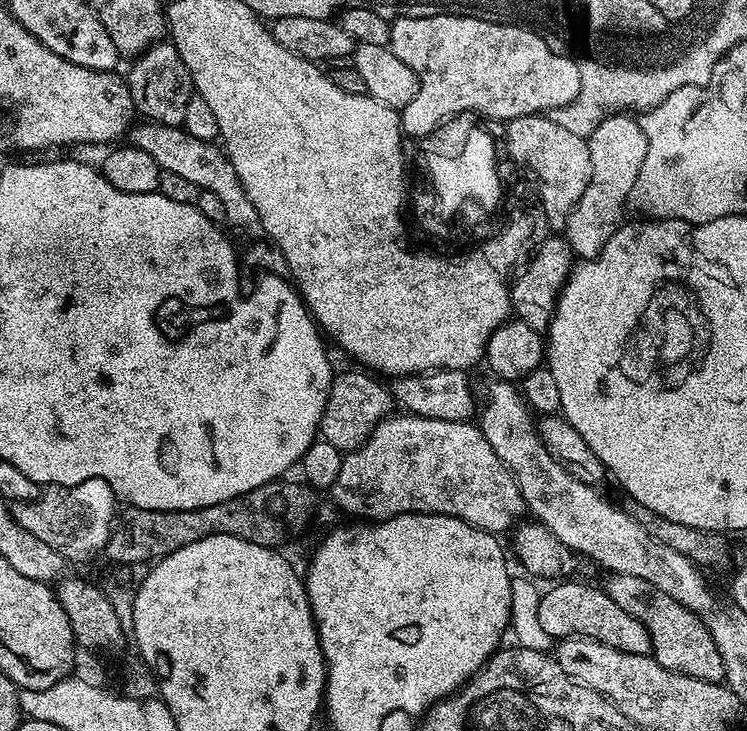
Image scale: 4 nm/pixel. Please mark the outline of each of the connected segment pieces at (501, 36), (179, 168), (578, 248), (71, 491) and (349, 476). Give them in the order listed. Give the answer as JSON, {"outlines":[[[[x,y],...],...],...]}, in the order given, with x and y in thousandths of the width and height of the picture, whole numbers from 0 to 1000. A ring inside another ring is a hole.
{"outlines":[[[[533,22],[523,29],[523,68],[554,96],[562,109],[560,129],[535,153],[537,176],[548,187],[574,186],[596,164],[617,156],[636,156],[655,161],[664,153],[663,142],[677,156],[680,164],[695,159],[716,159],[738,155],[740,148],[755,148],[776,127],[776,97],[763,77],[750,77],[734,67],[722,42],[693,33],[663,33],[628,22]],[[680,88],[680,137],[675,137],[675,120],[664,115],[675,104],[669,92]]],[[[207,167],[187,168],[193,170],[175,171],[175,201],[195,205],[195,211],[201,211],[206,222],[212,222],[216,233],[240,238],[242,244],[254,244],[254,249],[260,249],[260,254],[265,254],[268,261],[292,265],[293,275],[301,282],[304,305],[312,306],[319,316],[352,319],[353,311],[345,298],[345,287],[340,287],[335,271],[329,271],[329,260],[324,260],[324,252],[319,249],[313,227],[288,196],[260,189],[245,174],[229,175]]],[[[822,156],[810,163],[801,178],[795,178],[795,183],[787,192],[787,198],[793,216],[793,248],[788,249],[779,271],[768,282],[758,313],[758,326],[763,331],[766,343],[778,357],[794,356],[809,341],[811,331],[817,331],[817,326],[830,313],[831,306],[837,305],[835,283],[839,282],[845,268],[847,272],[851,263],[851,250],[859,227],[865,222],[867,190],[855,163],[841,156]]],[[[137,654],[108,662],[76,662],[55,672],[50,684],[28,684],[15,691],[16,706],[46,736],[62,741],[87,767],[118,766],[141,754],[158,706],[158,680]]],[[[526,566],[514,575],[505,585],[493,595],[493,602],[483,613],[465,620],[458,632],[458,643],[452,648],[452,659],[447,659],[447,665],[442,670],[444,684],[461,700],[467,700],[467,707],[486,709],[493,714],[506,711],[521,711],[525,706],[537,706],[545,700],[580,700],[581,703],[592,703],[593,706],[606,706],[618,714],[624,714],[629,720],[643,722],[648,728],[660,731],[671,731],[680,721],[697,715],[699,707],[703,705],[701,683],[693,670],[693,659],[687,654],[685,646],[667,627],[667,621],[661,621],[661,616],[656,610],[656,605],[651,605],[651,599],[643,591],[641,584],[632,577],[597,577],[596,575],[582,575],[581,572],[570,572],[569,569],[553,569],[550,566]]]]}

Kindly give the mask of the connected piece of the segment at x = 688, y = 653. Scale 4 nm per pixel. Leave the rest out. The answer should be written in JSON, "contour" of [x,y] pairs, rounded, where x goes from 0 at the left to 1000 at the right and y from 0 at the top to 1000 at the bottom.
{"contour":[[[819,785],[813,791],[815,793],[807,795],[806,799],[809,811],[822,824],[827,824],[827,829],[833,829],[838,840],[854,845],[854,851],[865,856],[873,880],[871,896],[878,899],[878,904],[888,914],[952,936],[963,936],[969,930],[967,900],[938,844],[918,834],[918,829],[902,824],[897,813],[886,813],[886,807],[870,802],[870,796],[859,796],[859,791],[849,791],[849,785]]]}

